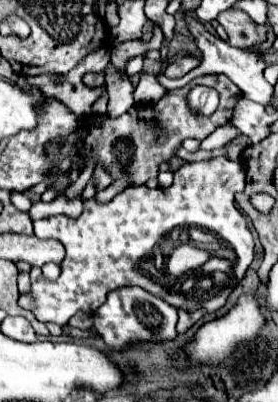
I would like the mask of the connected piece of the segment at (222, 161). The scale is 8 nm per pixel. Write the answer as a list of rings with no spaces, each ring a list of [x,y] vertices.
[[[213,158],[213,160],[203,160],[203,162],[189,162],[183,164],[177,172],[175,172],[175,180],[169,188],[147,188],[147,186],[131,186],[127,190],[123,190],[121,194],[113,196],[109,202],[97,202],[95,198],[87,198],[83,202],[83,214],[75,220],[69,216],[51,216],[45,220],[35,220],[33,222],[33,230],[35,236],[39,238],[55,238],[59,242],[63,242],[67,254],[63,258],[63,272],[61,276],[51,282],[44,280],[41,276],[37,282],[31,282],[31,288],[27,294],[19,294],[19,306],[31,310],[31,314],[39,320],[39,322],[55,322],[59,326],[65,326],[69,322],[71,316],[75,316],[77,312],[85,312],[89,316],[95,314],[95,310],[107,300],[107,294],[111,290],[123,288],[123,286],[139,286],[155,296],[165,296],[165,286],[153,282],[141,268],[139,264],[145,260],[145,256],[161,242],[161,238],[165,238],[173,228],[177,226],[197,226],[209,232],[219,234],[221,238],[227,238],[227,242],[231,242],[231,246],[235,246],[235,270],[231,270],[231,278],[227,278],[227,282],[223,282],[223,290],[215,296],[207,300],[207,312],[217,312],[219,308],[225,306],[229,294],[231,294],[231,286],[237,286],[245,274],[245,270],[249,268],[249,264],[253,262],[253,236],[247,228],[247,220],[245,216],[239,212],[237,204],[235,204],[235,194],[243,192],[245,188],[245,170],[239,162],[229,162],[227,158]]]

